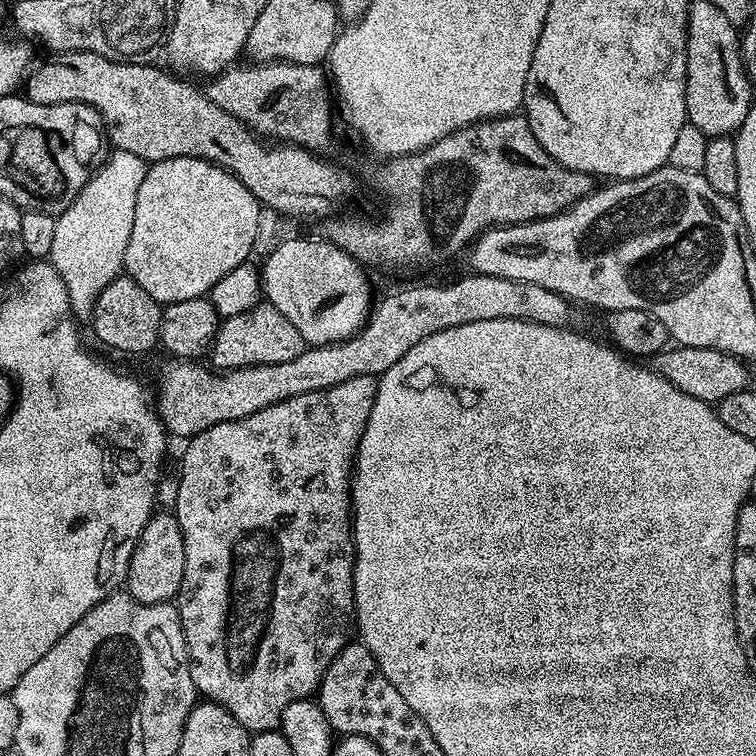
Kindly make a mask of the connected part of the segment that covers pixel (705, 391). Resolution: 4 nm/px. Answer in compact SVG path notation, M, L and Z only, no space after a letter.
M668 346L663 352L657 352L651 357L650 367L659 376L666 378L666 382L678 386L682 394L690 394L690 398L698 398L713 406L719 404L720 400L727 398L729 394L738 394L749 387L749 365L737 356L732 356L729 352L722 350L710 350L698 346L685 348Z

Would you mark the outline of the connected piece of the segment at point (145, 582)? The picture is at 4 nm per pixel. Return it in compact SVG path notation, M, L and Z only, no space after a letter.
M154 514L148 519L128 567L126 591L129 596L143 604L166 604L175 601L180 595L182 574L186 566L184 539L175 515L160 515Z

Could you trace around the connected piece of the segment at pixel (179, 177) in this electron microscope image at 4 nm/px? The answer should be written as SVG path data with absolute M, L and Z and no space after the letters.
M189 156L155 161L145 171L142 186L138 186L138 198L134 206L134 230L130 230L130 242L124 251L124 272L131 276L134 282L138 282L138 286L142 286L142 290L146 290L146 294L150 294L150 298L154 298L162 306L174 302L186 302L190 298L198 298L199 296L207 297L211 293L212 287L225 274L230 274L230 270L234 270L234 266L245 263L251 257L248 255L254 252L256 248L256 235L260 225L261 211L262 205L259 200L254 198L252 191L246 186L242 186L242 182L238 182L238 178L234 178L234 174L218 167L217 164L211 164L208 160L190 158Z

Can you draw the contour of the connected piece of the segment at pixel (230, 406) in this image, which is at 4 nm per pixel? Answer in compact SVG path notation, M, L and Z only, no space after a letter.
M467 275L460 276L449 284L416 284L413 288L402 289L401 292L392 292L381 304L379 301L371 309L367 324L359 328L349 340L343 340L340 344L317 344L305 347L304 352L298 354L298 358L290 358L290 362L263 364L253 368L234 368L213 374L207 367L206 369L199 368L199 363L176 358L169 359L167 361L169 364L160 372L160 396L158 392L160 421L173 437L191 438L202 430L210 430L210 426L218 426L221 422L241 420L250 414L258 414L258 410L266 410L266 406L286 402L286 398L298 398L298 394L310 394L314 390L326 390L330 386L338 386L338 382L346 382L346 378L379 377L386 370L390 370L390 366L394 366L398 358L414 350L418 342L442 330L450 330L454 326L462 326L470 322L529 320L535 324L555 328L563 328L569 323L567 320L572 316L573 305L567 296L559 296L554 290L546 290L542 286L534 286L501 276Z

